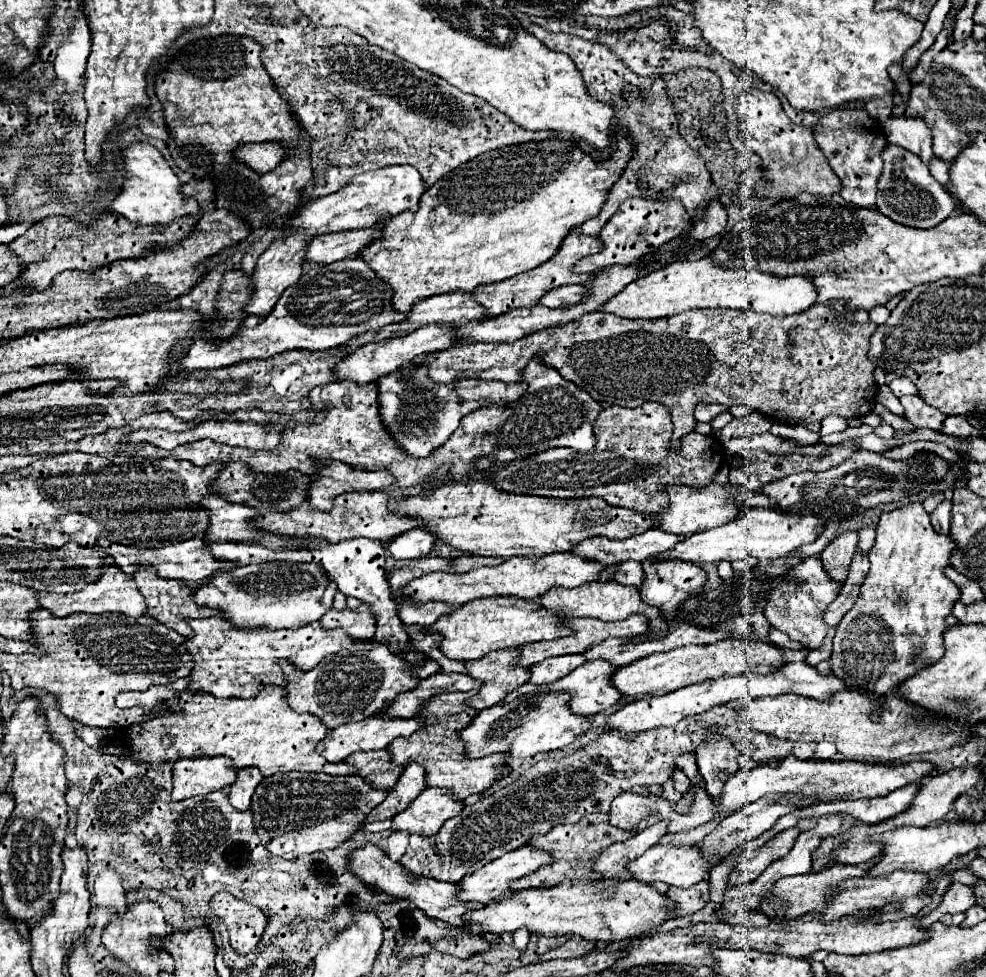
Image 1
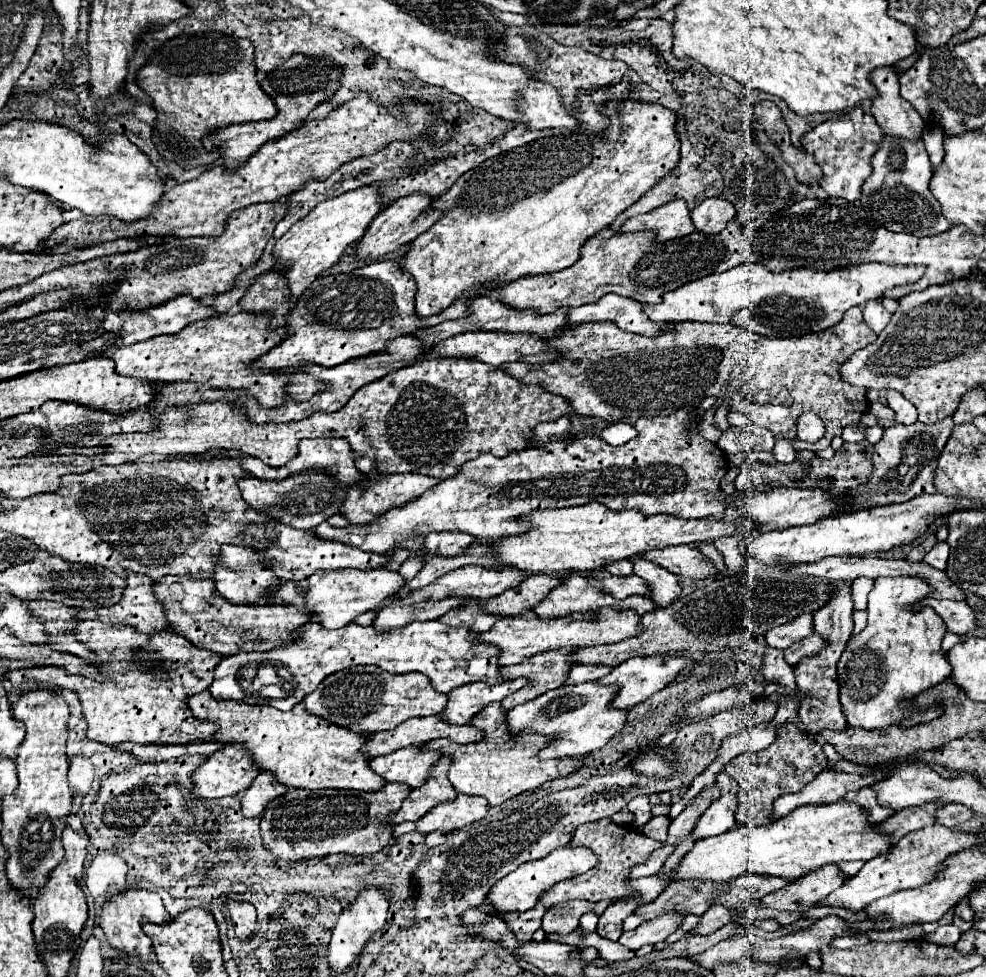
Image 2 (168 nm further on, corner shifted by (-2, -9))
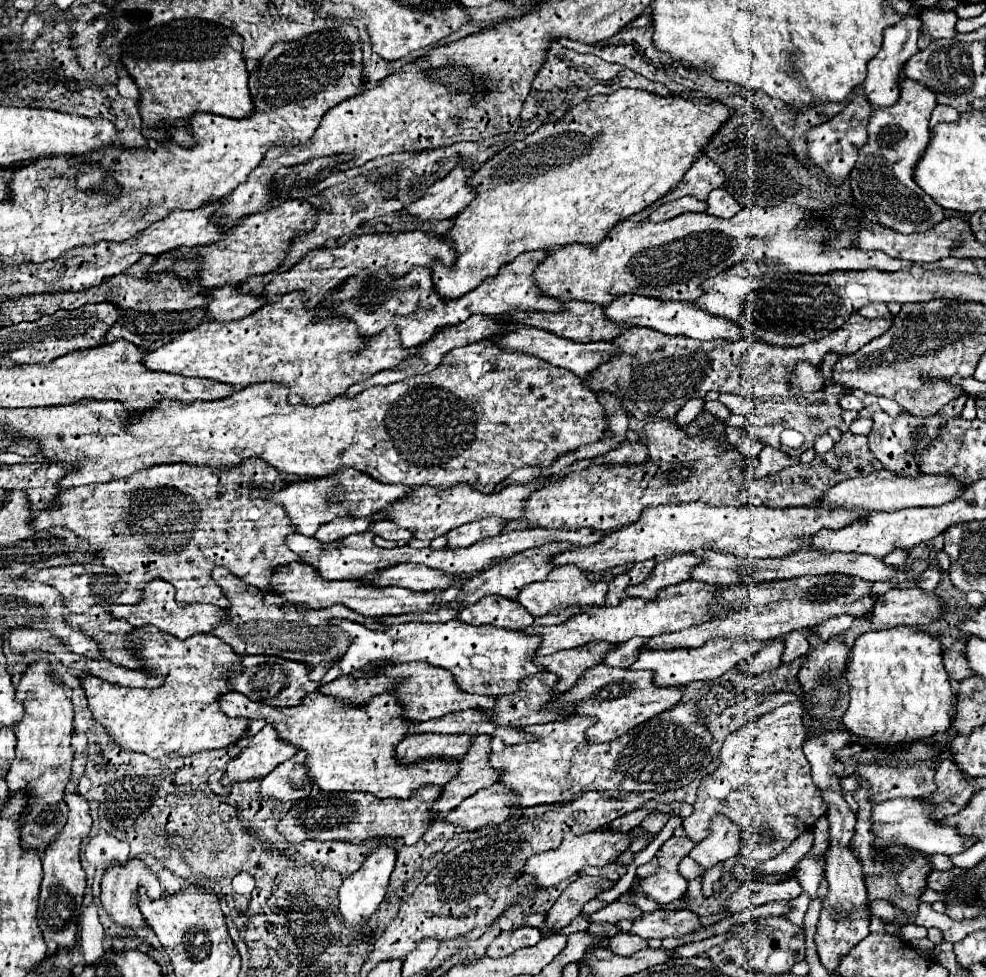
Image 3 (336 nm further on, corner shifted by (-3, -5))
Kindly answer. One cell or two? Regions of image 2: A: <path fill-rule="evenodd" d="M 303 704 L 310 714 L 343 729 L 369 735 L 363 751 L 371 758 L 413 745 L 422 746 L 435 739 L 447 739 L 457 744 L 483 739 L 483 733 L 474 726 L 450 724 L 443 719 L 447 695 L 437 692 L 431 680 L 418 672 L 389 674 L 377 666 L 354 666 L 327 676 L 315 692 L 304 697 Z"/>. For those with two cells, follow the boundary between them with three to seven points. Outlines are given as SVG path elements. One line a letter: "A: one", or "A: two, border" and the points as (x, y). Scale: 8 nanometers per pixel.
A: two, border (441, 716), (434, 714), (410, 717), (391, 729), (385, 729), (369, 735)

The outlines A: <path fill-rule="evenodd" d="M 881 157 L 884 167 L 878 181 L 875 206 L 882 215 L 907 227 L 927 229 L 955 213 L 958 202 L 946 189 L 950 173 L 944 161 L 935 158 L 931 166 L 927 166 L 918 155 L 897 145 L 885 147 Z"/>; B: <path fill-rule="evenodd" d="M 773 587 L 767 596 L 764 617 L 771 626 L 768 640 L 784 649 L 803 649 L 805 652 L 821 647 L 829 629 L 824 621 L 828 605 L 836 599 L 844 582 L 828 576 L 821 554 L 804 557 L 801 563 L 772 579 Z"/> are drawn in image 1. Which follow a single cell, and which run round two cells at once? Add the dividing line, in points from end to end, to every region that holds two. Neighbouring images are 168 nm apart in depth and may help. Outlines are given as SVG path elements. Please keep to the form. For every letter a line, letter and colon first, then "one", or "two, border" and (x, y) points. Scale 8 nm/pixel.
A: two, border (929, 166), (929, 172), (945, 188)
B: two, border (771, 628), (778, 628), (791, 640), (798, 642), (803, 648)

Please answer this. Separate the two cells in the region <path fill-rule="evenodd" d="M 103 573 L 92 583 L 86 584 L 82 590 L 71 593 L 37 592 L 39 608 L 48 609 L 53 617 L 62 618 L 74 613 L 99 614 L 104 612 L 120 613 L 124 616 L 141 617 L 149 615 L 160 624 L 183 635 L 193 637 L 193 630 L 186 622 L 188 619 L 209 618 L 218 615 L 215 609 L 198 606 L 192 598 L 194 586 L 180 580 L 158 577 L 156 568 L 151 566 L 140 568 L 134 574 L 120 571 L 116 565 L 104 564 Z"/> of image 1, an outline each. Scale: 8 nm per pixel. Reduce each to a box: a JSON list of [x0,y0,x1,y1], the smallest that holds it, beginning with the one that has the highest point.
[[37,564,147,618],[132,566,218,638]]

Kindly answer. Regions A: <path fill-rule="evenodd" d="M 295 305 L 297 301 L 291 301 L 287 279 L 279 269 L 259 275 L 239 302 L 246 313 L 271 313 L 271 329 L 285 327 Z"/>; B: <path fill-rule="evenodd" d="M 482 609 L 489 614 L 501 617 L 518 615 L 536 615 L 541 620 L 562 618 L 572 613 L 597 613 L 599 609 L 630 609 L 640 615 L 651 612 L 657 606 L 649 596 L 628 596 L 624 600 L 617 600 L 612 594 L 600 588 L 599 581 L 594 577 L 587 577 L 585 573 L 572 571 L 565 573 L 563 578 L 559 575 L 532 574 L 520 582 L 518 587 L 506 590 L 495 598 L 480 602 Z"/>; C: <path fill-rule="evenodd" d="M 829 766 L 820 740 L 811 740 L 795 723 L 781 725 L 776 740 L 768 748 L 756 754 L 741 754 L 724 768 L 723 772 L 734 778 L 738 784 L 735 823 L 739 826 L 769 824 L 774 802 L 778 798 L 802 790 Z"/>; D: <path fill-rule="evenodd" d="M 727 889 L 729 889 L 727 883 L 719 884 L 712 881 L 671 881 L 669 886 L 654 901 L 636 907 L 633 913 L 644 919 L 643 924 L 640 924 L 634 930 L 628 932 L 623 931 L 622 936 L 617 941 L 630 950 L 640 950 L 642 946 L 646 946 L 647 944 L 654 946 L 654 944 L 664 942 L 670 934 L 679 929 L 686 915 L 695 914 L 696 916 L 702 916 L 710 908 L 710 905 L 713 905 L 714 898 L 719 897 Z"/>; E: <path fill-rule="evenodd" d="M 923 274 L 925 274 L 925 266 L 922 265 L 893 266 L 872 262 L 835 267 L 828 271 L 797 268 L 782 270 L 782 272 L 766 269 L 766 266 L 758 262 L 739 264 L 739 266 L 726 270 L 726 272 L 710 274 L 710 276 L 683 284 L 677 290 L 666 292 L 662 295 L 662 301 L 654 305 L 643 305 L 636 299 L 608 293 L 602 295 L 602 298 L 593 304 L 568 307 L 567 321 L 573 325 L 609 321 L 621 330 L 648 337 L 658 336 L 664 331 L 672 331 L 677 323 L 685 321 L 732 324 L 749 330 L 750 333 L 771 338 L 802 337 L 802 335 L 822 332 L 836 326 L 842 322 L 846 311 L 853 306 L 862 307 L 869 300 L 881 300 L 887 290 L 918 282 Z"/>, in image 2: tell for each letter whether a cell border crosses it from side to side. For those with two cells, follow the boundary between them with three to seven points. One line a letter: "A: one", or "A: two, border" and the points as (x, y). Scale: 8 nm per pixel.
A: one
B: two, border (563, 578), (559, 584), (531, 609), (531, 612)
C: one
D: two, border (685, 915), (678, 907), (673, 907), (653, 919), (644, 921)
E: two, border (643, 305), (643, 311), (654, 321), (672, 321), (675, 324)

